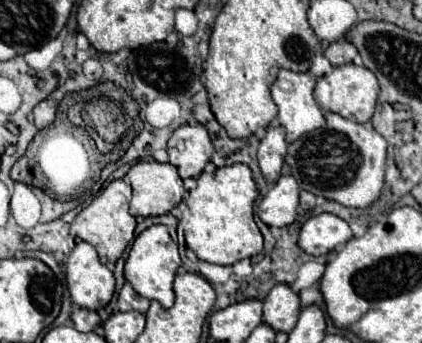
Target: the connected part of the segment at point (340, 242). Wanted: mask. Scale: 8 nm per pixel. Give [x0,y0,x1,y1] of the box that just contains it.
[299,213,353,255]

